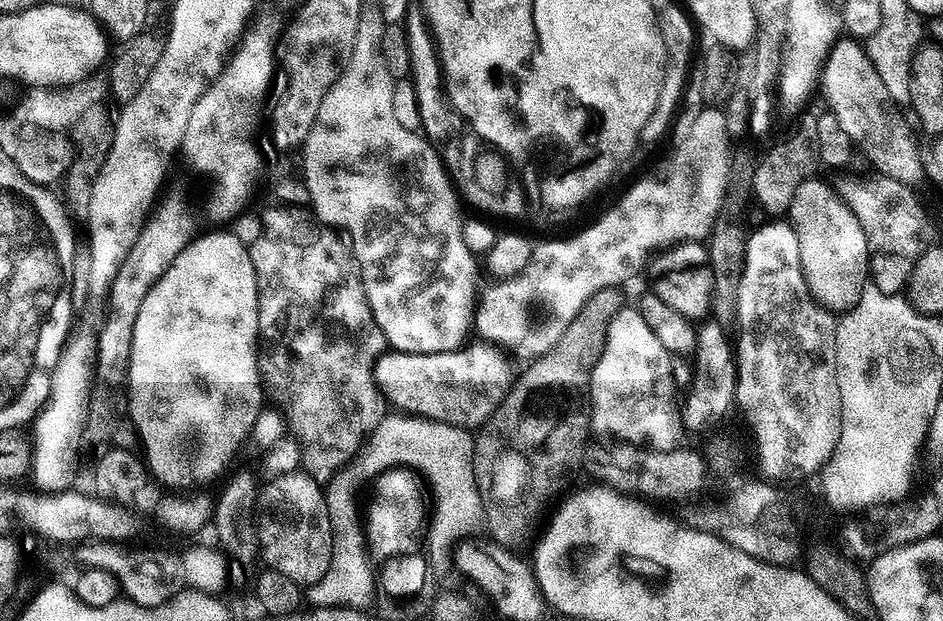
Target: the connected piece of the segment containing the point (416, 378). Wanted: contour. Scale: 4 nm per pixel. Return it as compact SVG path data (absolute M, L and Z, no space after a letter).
M469 343L453 352L434 355L412 355L409 352L390 350L376 362L375 380L383 393L385 401L394 404L399 411L409 415L435 420L453 426L478 428L484 423L502 398L511 388L514 371L507 358L494 346Z

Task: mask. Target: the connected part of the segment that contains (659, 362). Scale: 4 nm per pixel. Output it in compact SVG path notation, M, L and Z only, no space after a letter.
M621 307L610 322L604 349L586 385L586 392L592 395L591 423L617 441L651 448L653 452L671 452L681 443L682 431L672 363L673 357L654 338L654 330L646 326L642 314L635 307Z

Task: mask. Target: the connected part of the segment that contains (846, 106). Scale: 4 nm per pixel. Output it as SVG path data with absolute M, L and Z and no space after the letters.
M840 38L831 47L831 52L820 73L818 88L824 91L827 111L838 118L842 130L852 139L853 145L868 155L875 171L882 176L905 186L913 186L926 176L926 164L920 160L920 152L912 136L892 117L890 101L885 93L880 76L868 61L865 49L855 39Z

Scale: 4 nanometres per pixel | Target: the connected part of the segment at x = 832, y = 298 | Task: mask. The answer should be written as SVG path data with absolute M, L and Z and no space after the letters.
M813 178L798 186L786 220L796 235L795 250L807 295L821 309L829 308L835 314L843 314L860 301L860 293L866 288L864 275L867 277L870 272L867 238L858 218L849 208L841 207L840 216L832 213L832 194L818 180Z

